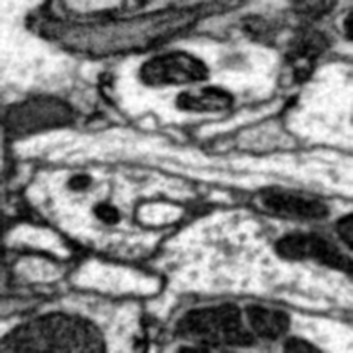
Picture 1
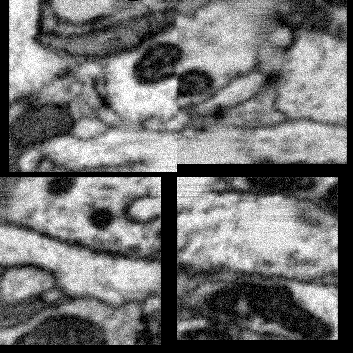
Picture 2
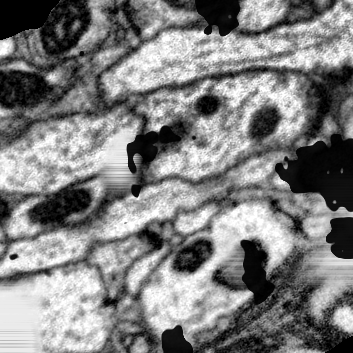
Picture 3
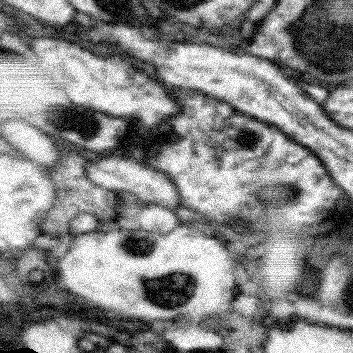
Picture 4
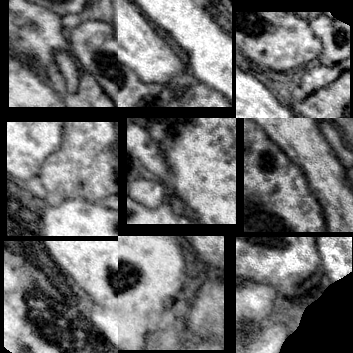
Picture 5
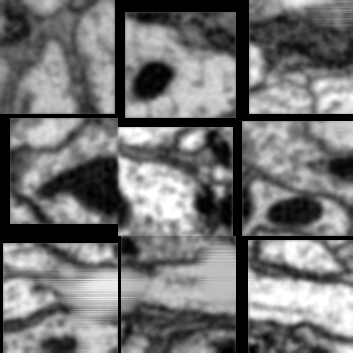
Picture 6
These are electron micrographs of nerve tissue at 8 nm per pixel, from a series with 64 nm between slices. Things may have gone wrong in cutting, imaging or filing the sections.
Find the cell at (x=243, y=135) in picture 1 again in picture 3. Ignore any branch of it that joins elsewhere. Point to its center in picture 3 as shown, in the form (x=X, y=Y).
(x=113, y=260)

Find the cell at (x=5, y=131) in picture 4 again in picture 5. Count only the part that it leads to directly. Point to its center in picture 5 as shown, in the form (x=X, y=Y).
(x=66, y=63)

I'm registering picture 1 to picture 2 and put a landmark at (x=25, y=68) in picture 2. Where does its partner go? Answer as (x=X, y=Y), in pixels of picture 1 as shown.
(x=29, y=56)

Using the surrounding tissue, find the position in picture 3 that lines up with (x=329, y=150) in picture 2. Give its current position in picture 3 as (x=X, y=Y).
(x=34, y=249)

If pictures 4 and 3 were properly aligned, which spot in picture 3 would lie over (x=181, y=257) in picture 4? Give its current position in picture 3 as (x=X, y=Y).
(x=234, y=233)

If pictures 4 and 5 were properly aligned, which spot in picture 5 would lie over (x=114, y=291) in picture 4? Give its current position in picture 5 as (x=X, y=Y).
(x=74, y=259)

